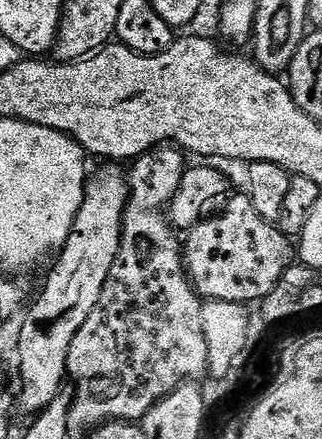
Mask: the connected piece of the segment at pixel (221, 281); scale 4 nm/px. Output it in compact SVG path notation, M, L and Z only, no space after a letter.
M238 192L238 195L227 197L225 199L222 211L215 218L211 216L203 217L202 221L191 228L184 238L184 261L186 263L186 275L190 277L190 283L194 286L194 291L201 296L206 302L241 302L243 304L261 303L262 299L268 296L268 292L272 292L272 288L276 288L276 284L280 284L280 276L284 276L284 272L295 261L296 246L291 239L286 237L284 232L278 230L275 223L264 220L264 216L260 216L260 212L256 212L256 207L252 205L252 200L244 192Z

